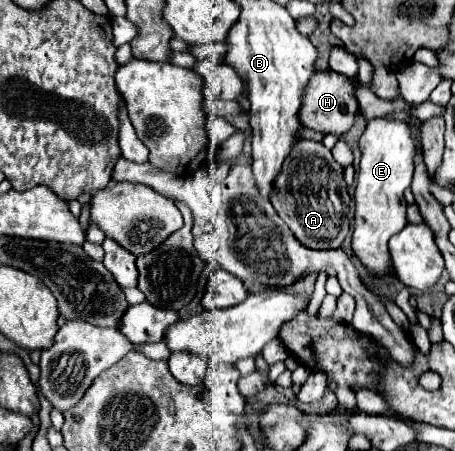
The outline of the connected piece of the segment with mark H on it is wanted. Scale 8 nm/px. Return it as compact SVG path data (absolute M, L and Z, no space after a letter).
M334 70L316 72L308 84L308 92L304 92L304 108L300 108L300 120L304 128L312 128L316 132L334 134L334 136L344 136L354 126L354 118L358 112L356 86L360 86L358 80L342 76L340 72Z

